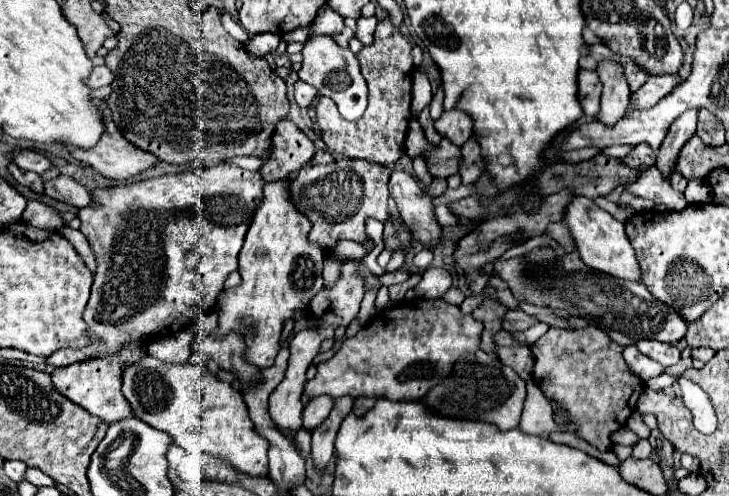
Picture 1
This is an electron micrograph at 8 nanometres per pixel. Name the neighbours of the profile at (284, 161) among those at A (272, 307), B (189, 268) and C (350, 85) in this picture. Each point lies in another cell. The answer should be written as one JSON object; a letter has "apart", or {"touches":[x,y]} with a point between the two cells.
{"A":{"touches":[277,179]},"B":{"touches":[261,176]},"C":"apart"}

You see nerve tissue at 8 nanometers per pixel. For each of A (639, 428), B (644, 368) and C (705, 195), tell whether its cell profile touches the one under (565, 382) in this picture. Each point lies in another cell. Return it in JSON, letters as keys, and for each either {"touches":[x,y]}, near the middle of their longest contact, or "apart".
{"A":{"touches":[628,416]},"B":{"touches":[628,367]},"C":"apart"}

